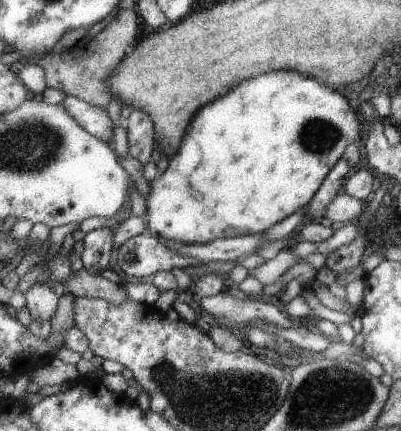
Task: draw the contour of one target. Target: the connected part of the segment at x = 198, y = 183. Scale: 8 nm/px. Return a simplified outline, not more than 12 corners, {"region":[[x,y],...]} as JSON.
{"region":[[294,70],[191,118],[145,199],[158,239],[262,234],[360,142]]}

